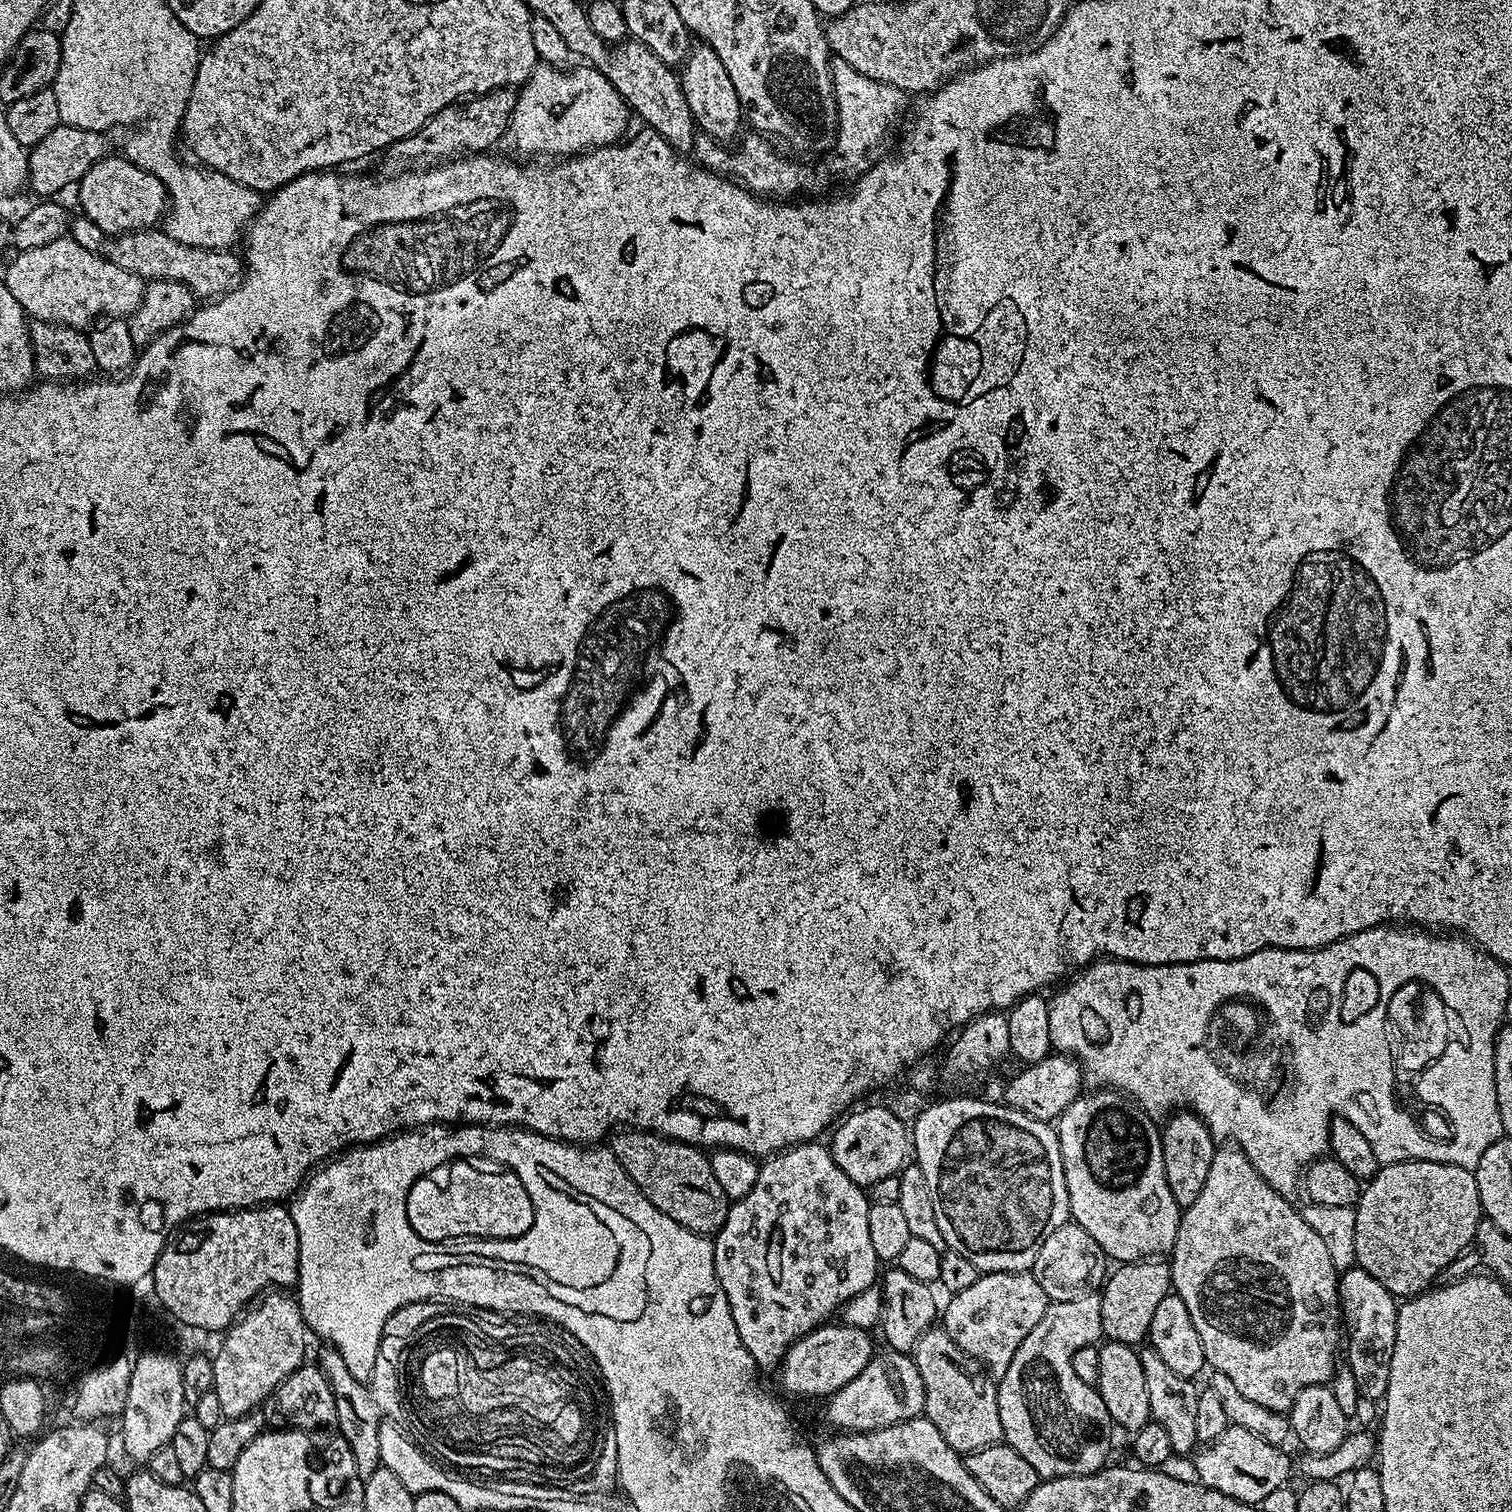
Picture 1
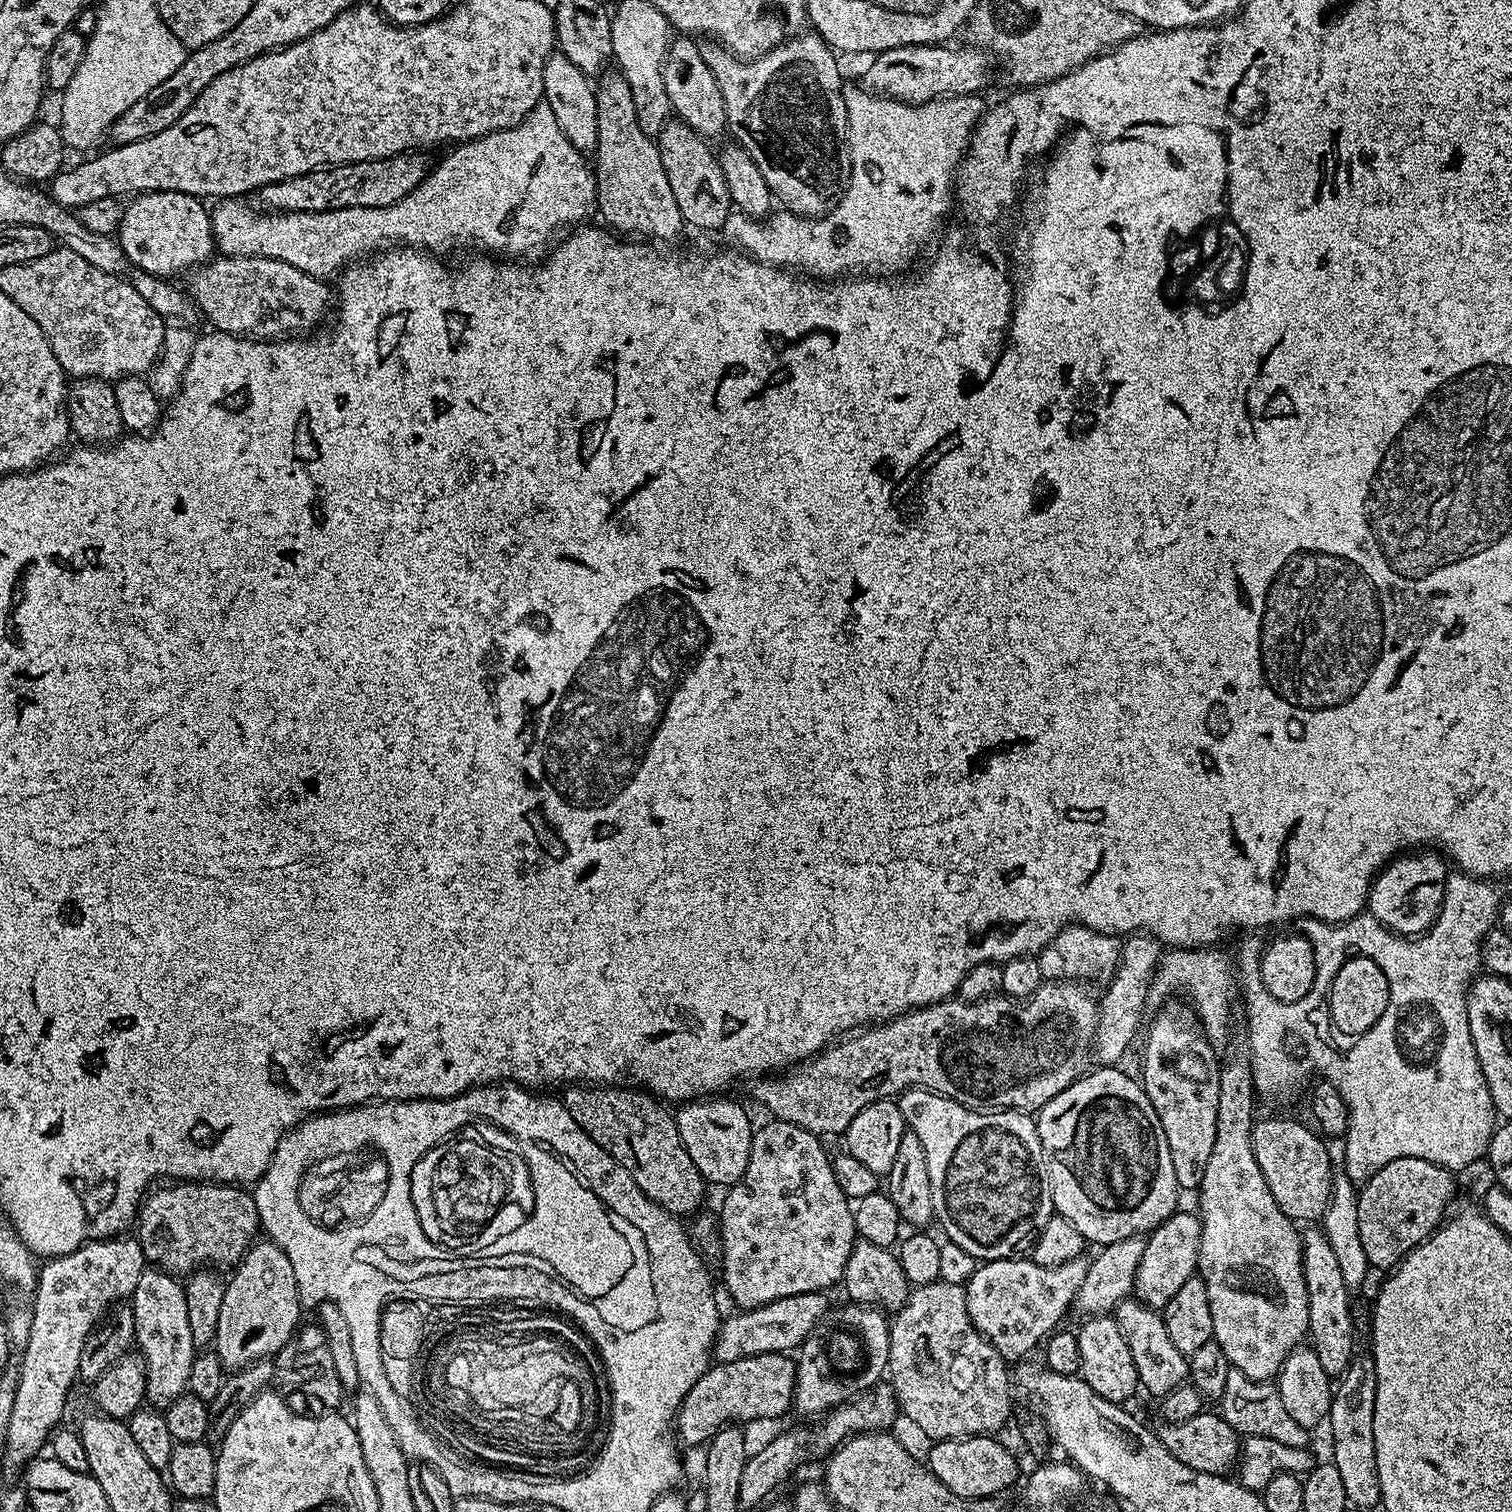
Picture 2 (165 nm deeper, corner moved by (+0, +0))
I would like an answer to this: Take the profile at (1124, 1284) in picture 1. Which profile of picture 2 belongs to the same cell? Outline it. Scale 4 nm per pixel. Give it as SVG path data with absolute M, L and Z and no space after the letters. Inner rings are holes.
M1177 1210L1172 1217L1162 1221L1157 1228L1147 1233L1144 1240L1142 1262L1136 1271L1132 1291L1135 1299L1147 1308L1162 1310L1178 1294L1178 1290L1191 1276L1197 1275L1198 1250L1202 1238L1200 1217L1195 1211Z

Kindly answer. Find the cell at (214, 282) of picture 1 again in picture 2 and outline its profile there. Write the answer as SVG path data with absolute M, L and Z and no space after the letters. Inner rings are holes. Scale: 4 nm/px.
M217 255L203 266L191 269L187 277L186 292L202 313L203 319L212 323L217 332L230 332L241 338L255 338L269 342L281 338L300 338L308 332L328 312L332 296L323 279L306 274L290 262L278 262L265 256L225 256Z

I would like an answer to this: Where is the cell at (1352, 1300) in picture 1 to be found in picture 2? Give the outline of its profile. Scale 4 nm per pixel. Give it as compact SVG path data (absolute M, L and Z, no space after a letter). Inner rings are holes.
M1357 1355L1339 1377L1332 1393L1332 1405L1328 1411L1326 1428L1332 1431L1332 1456L1331 1463L1338 1466L1338 1471L1344 1487L1349 1505L1355 1508L1372 1508L1380 1504L1380 1475L1378 1474L1378 1462L1376 1461L1376 1449L1374 1448L1374 1398L1378 1394L1378 1374L1371 1355Z

